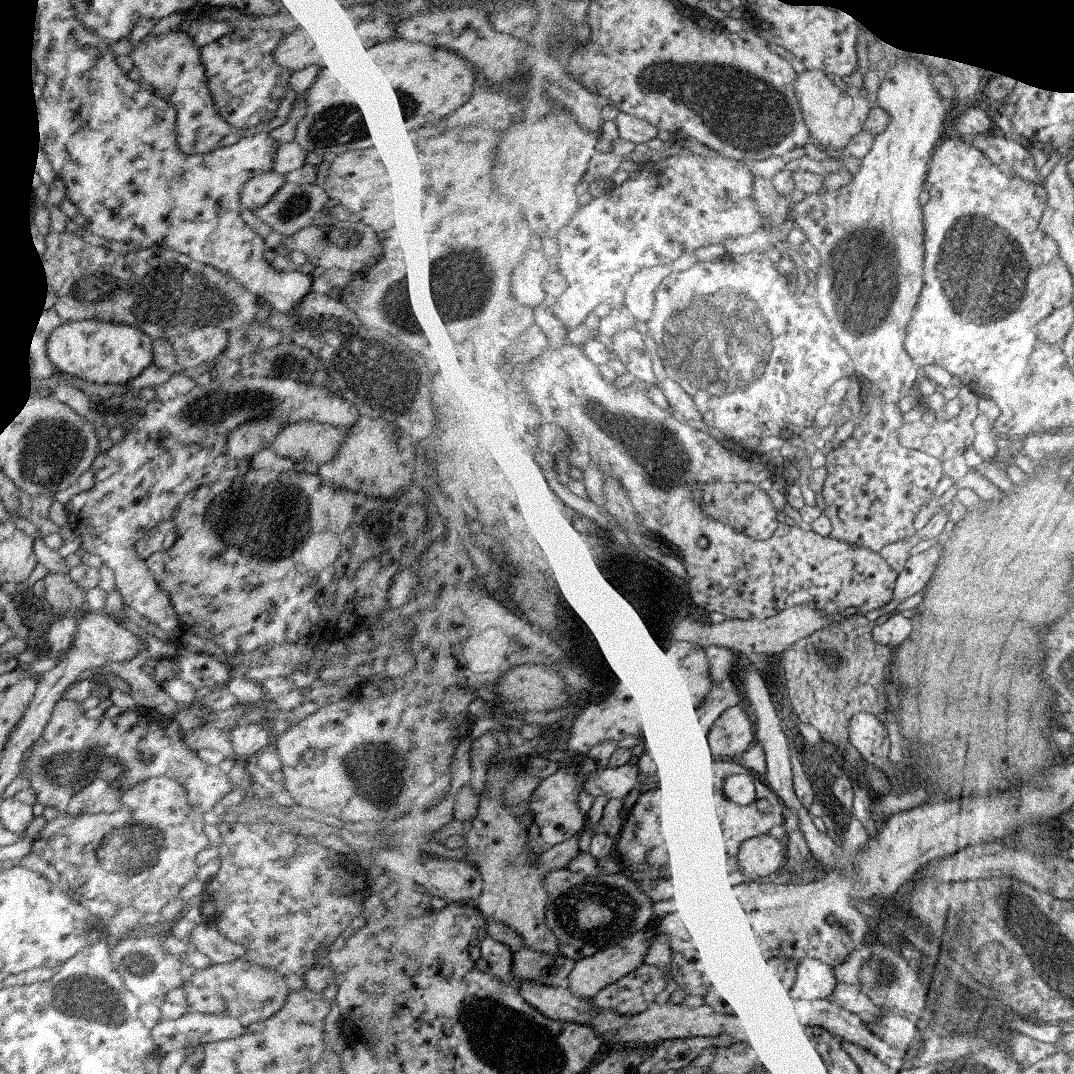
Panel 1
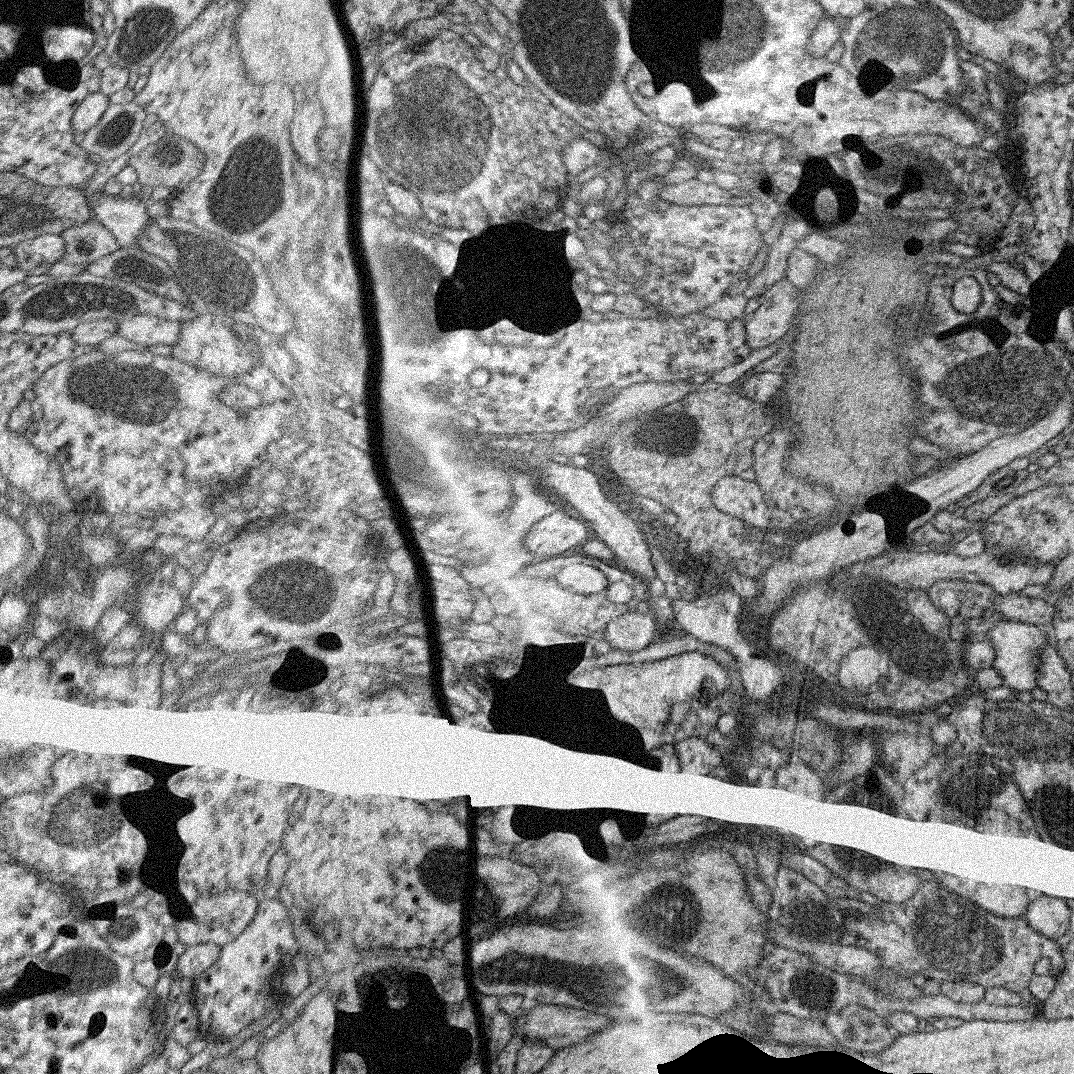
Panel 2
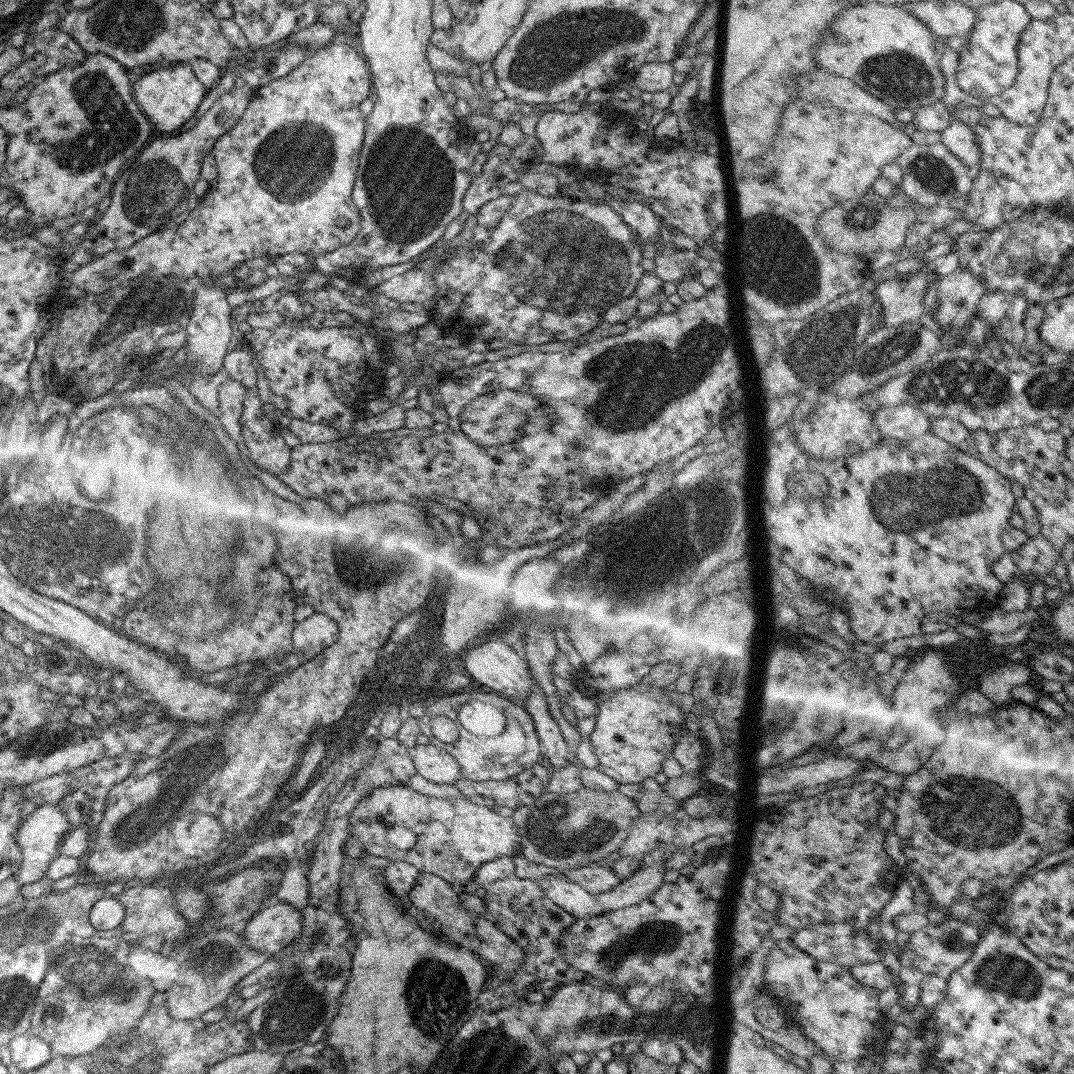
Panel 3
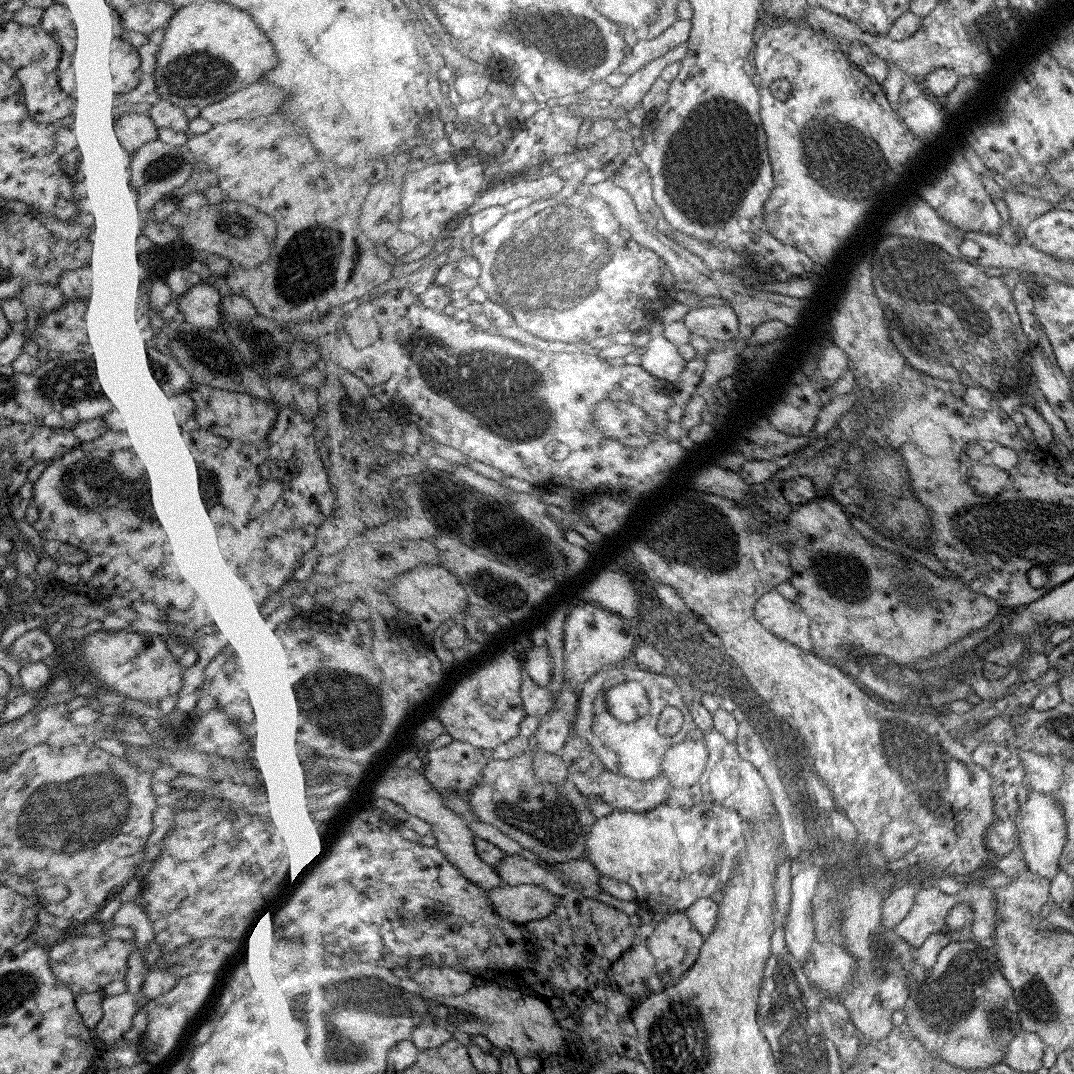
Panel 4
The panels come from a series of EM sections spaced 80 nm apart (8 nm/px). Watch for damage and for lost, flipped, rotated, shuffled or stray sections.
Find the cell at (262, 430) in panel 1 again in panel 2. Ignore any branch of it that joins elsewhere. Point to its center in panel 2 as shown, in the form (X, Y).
(90, 333)

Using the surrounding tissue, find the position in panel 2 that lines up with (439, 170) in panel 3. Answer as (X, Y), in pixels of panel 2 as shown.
(531, 16)

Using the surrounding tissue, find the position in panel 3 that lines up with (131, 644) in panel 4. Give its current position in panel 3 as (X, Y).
(944, 655)

